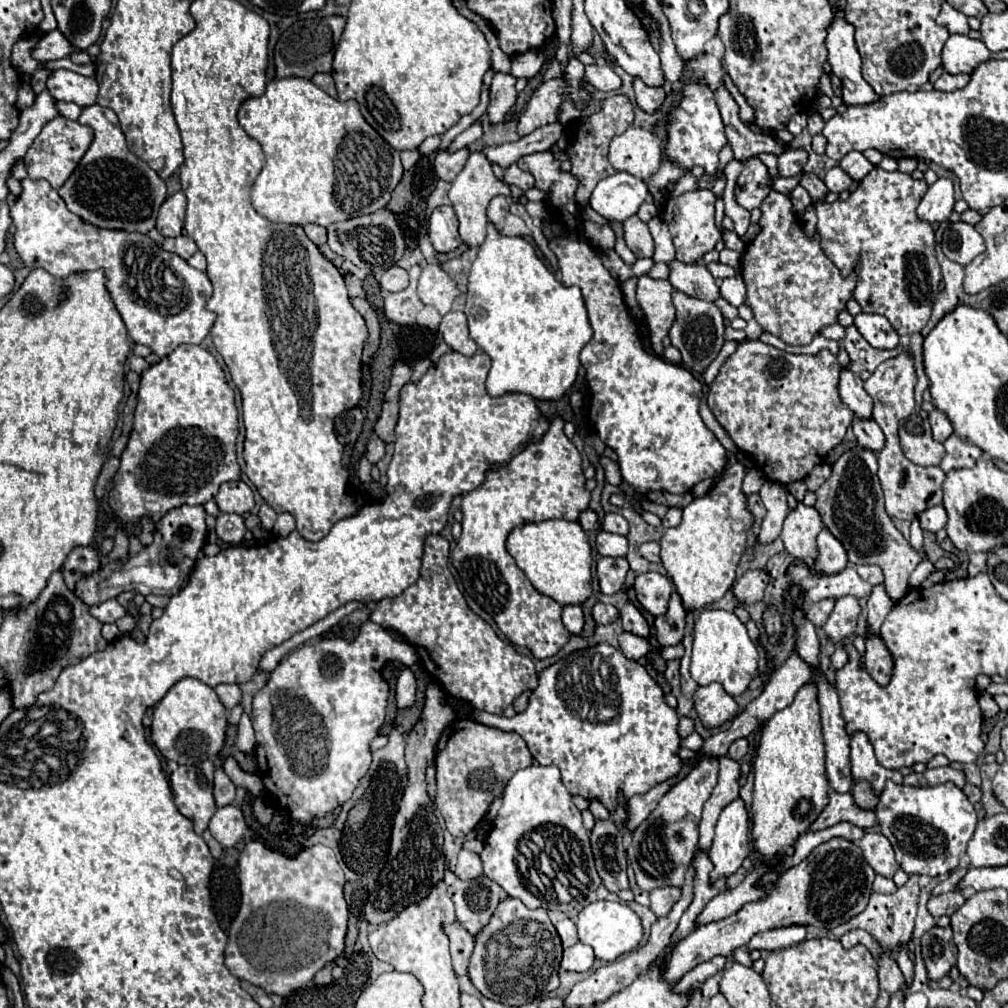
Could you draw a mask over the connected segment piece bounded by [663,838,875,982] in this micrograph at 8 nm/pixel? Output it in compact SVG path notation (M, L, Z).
M831 838L829 842L819 844L803 862L785 870L775 886L767 890L761 900L747 902L739 912L723 920L699 926L695 934L689 934L683 942L679 942L667 966L663 968L663 976L669 982L677 982L697 964L707 962L719 954L729 956L735 948L745 948L747 942L763 930L791 926L799 922L831 930L831 926L839 926L839 922L847 922L847 918L853 918L855 914L865 910L871 896L873 878L875 872L863 860L859 846L845 838Z

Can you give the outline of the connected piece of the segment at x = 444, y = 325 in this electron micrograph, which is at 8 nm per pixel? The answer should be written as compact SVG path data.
M449 312L443 316L439 332L443 334L445 342L455 350L465 356L473 356L477 352L477 344L471 340L469 330L467 330L467 318L463 312Z

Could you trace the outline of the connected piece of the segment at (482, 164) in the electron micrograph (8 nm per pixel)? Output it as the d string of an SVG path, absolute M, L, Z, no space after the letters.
M471 152L469 160L465 162L459 176L453 180L451 190L449 190L449 200L451 200L451 204L453 204L455 212L457 212L457 218L459 218L459 236L469 248L477 248L477 246L483 244L485 224L487 224L485 210L487 210L489 200L493 196L497 196L497 194L511 196L511 190L509 190L509 186L505 182L495 178L495 174L491 170L491 164L487 162L487 158L483 158L481 152Z

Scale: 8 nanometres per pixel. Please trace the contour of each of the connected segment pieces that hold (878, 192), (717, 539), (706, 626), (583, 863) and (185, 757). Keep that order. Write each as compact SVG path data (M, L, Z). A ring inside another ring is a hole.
M873 168L847 200L835 200L831 204L817 202L817 230L823 238L823 250L827 250L827 256L835 262L835 266L839 266L839 270L843 270L843 274L849 274L855 264L861 264L853 298L865 312L885 316L899 336L915 334L927 324L935 296L939 294L941 268L935 256L935 232L931 224L919 220L915 212L925 192L927 184L923 180L913 180L909 174L899 170L885 172L881 168Z
M735 462L707 496L697 498L683 508L679 526L663 530L659 540L661 564L667 570L667 576L671 576L687 612L701 610L721 600L735 582L735 570L747 546L747 532L753 526L753 516L747 510L745 494L741 490L743 478L745 468Z
M703 610L695 620L693 628L693 658L691 658L691 676L699 686L707 686L711 682L723 684L729 696L739 696L747 690L753 676L757 676L759 652L757 646L747 636L745 624L733 614L725 610Z
M533 764L529 768L519 770L509 784L505 786L503 804L495 818L495 824L487 836L487 846L481 852L483 872L487 878L495 880L511 898L519 898L527 908L545 908L569 912L569 904L561 904L557 900L557 892L553 888L553 880L541 872L539 850L551 860L565 860L567 876L573 876L571 870L585 870L589 876L595 876L595 888L601 884L599 874L593 866L593 854L589 846L587 830L581 822L581 812L571 800L571 794L561 782L561 774L555 766L539 766ZM533 838L539 842L535 844ZM559 848L565 848L565 858Z
M197 678L179 680L153 708L151 740L167 760L177 764L199 764L207 758L215 758L223 748L225 730L227 718L219 696Z

